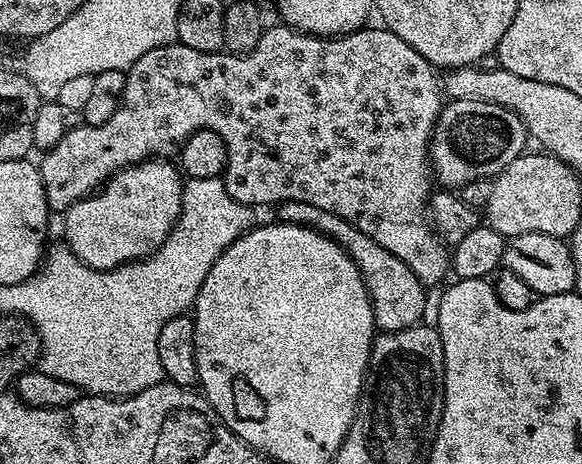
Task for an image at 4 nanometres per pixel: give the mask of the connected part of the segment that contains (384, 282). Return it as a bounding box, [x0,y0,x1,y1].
[273,200,428,333]

